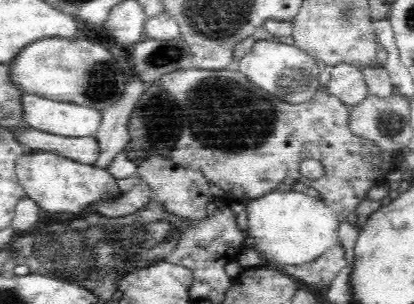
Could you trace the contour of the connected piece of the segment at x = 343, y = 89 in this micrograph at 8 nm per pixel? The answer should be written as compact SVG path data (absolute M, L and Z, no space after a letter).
M340 62L329 70L331 76L327 83L328 90L349 108L362 102L368 96L369 90L361 68Z

